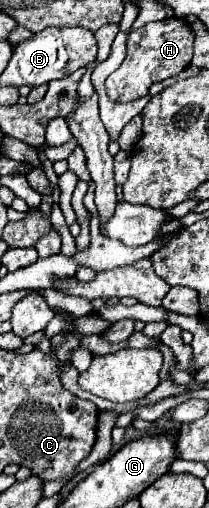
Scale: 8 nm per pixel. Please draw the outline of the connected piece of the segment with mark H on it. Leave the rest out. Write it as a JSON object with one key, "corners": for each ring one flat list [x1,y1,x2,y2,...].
{"corners":[[169,18,161,22,149,22,129,32,127,56,123,64,105,80,105,92,113,102,131,102,147,94,151,84,171,78,185,70,193,58,193,32,187,20]]}

